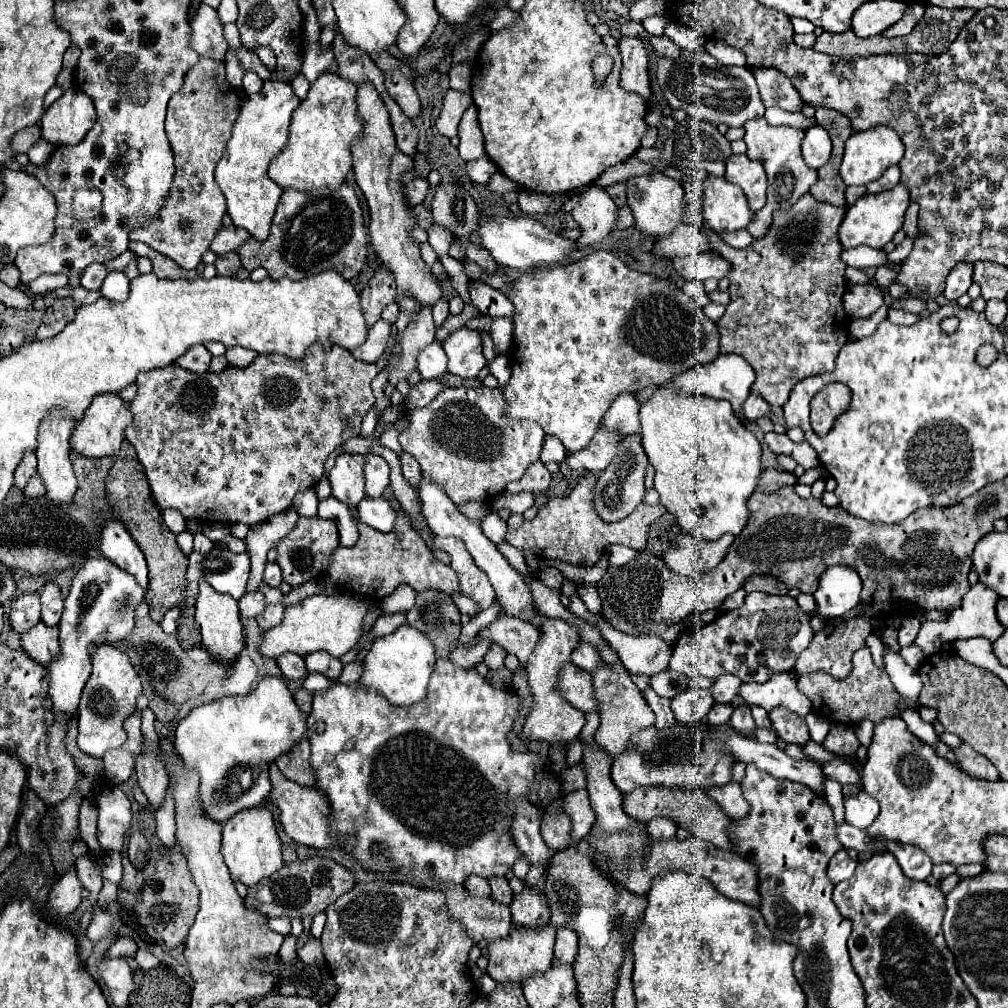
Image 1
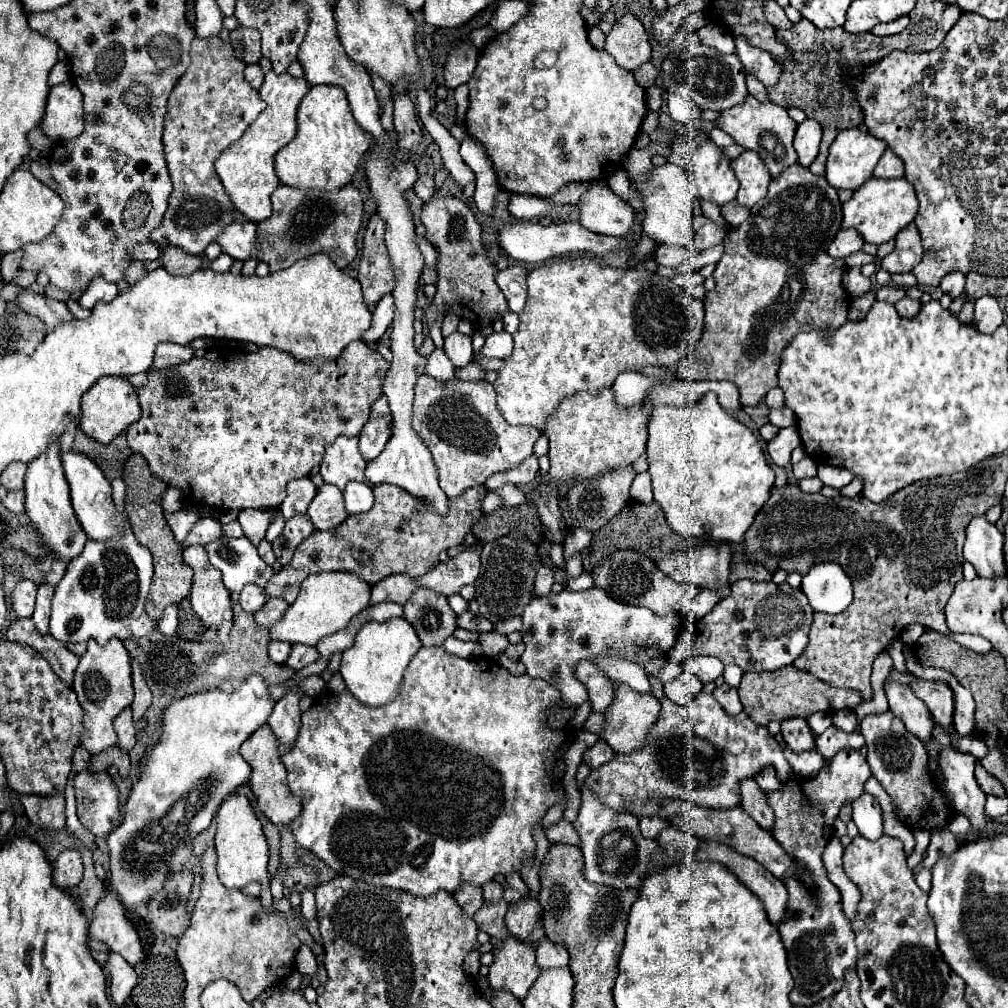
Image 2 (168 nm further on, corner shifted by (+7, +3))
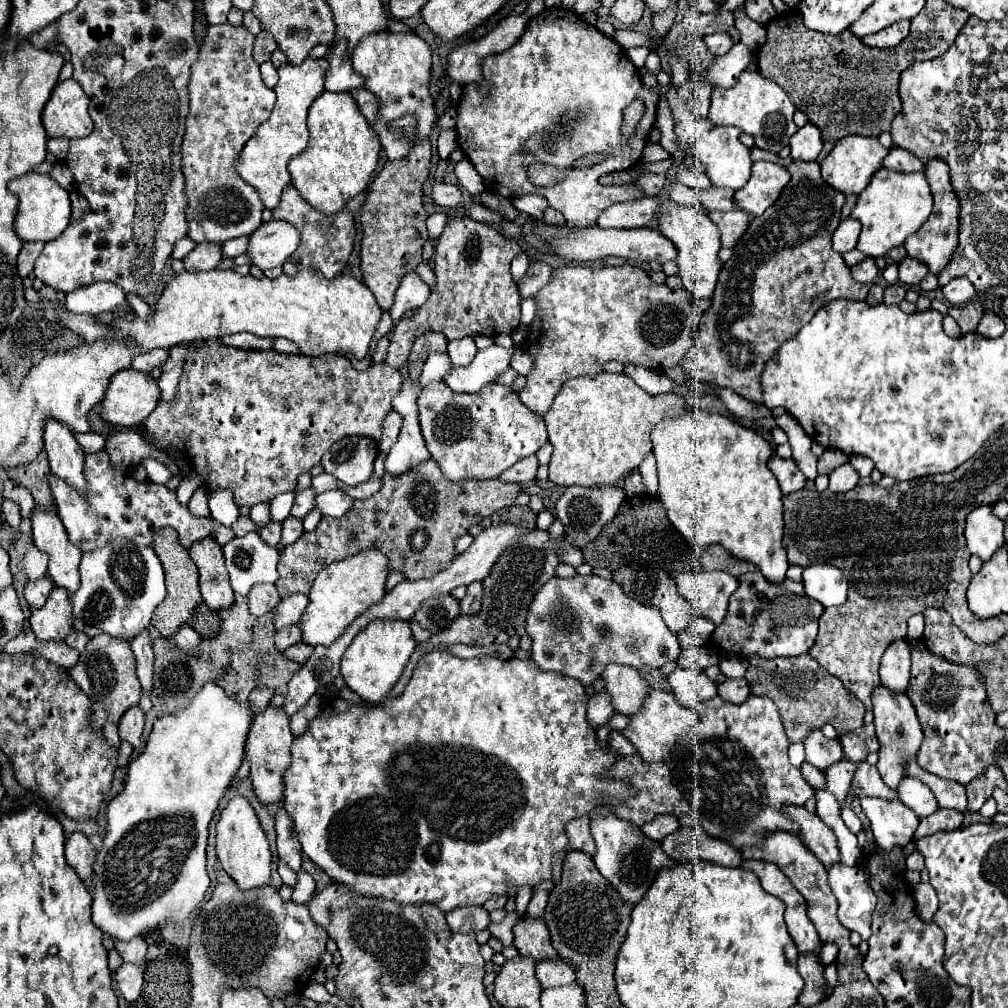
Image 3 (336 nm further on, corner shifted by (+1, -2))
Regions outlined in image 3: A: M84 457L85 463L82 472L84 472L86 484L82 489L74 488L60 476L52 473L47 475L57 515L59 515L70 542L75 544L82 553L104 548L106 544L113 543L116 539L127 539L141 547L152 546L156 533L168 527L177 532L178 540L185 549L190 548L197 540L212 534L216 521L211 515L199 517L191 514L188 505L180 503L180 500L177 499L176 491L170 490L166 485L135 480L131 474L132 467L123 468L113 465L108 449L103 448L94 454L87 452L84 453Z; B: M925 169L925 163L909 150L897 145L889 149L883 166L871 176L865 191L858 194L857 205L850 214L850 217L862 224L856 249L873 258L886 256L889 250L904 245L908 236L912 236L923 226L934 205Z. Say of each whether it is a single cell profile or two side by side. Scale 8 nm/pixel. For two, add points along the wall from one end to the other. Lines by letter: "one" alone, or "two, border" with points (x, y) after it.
A: one
B: two, border (883, 166), (897, 171), (923, 171)

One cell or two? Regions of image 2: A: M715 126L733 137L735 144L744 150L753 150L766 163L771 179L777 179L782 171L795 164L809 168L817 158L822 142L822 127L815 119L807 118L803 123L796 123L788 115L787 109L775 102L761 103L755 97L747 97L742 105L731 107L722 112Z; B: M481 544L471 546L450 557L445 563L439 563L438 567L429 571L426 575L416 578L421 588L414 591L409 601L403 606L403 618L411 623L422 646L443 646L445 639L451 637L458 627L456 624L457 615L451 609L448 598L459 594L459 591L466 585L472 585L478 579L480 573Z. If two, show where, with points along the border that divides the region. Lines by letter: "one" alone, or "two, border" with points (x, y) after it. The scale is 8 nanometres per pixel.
A: two, border (798, 125), (793, 135), (793, 147), (798, 163)
B: two, border (421, 587), (436, 590), (448, 597)

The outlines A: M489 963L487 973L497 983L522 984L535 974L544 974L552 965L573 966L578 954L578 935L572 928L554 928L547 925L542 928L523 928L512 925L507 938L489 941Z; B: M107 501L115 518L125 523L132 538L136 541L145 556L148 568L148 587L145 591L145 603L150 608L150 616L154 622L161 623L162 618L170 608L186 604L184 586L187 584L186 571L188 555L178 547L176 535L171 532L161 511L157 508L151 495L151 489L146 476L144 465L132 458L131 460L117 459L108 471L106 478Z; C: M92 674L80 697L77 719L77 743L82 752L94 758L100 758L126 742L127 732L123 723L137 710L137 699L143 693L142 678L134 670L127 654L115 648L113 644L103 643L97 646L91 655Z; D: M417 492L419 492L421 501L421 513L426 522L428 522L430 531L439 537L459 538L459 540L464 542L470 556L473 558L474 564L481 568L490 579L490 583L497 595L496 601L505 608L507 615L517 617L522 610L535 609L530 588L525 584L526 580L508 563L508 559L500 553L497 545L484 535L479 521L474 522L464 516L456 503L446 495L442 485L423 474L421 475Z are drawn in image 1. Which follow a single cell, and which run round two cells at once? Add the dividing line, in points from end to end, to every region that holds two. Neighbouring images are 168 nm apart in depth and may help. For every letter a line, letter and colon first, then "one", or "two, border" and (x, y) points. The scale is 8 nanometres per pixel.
A: two, border (557, 929), (552, 948), (553, 964)
B: one
C: one
D: one

